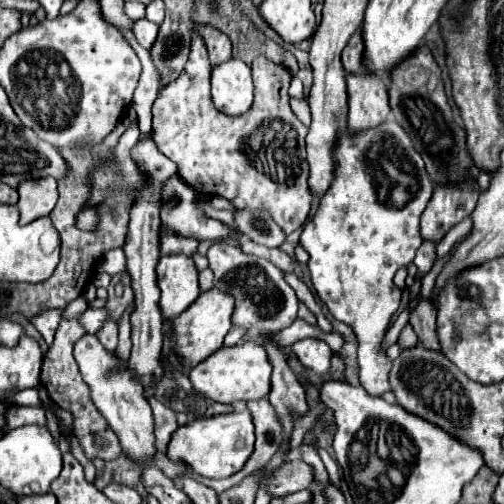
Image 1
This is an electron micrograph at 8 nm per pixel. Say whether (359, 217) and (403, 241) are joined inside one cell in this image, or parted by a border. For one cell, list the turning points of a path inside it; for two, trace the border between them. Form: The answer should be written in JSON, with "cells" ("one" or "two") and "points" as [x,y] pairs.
{"cells":"one","points":[[381,219]]}

